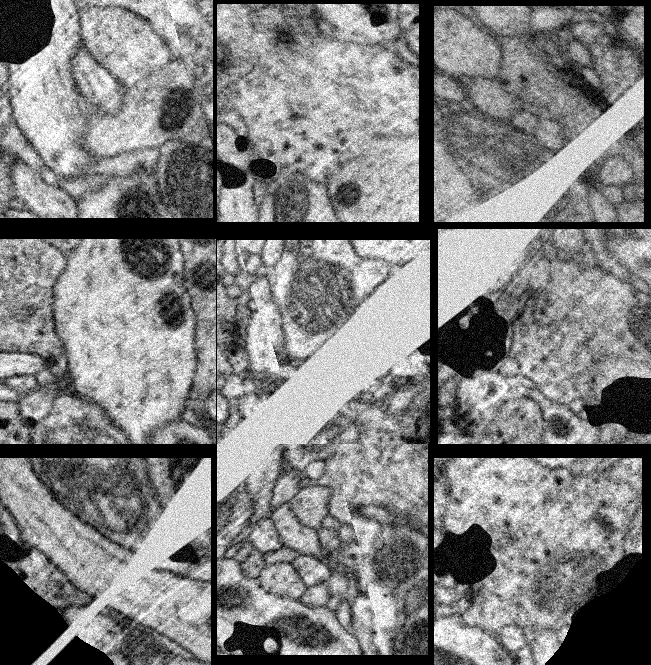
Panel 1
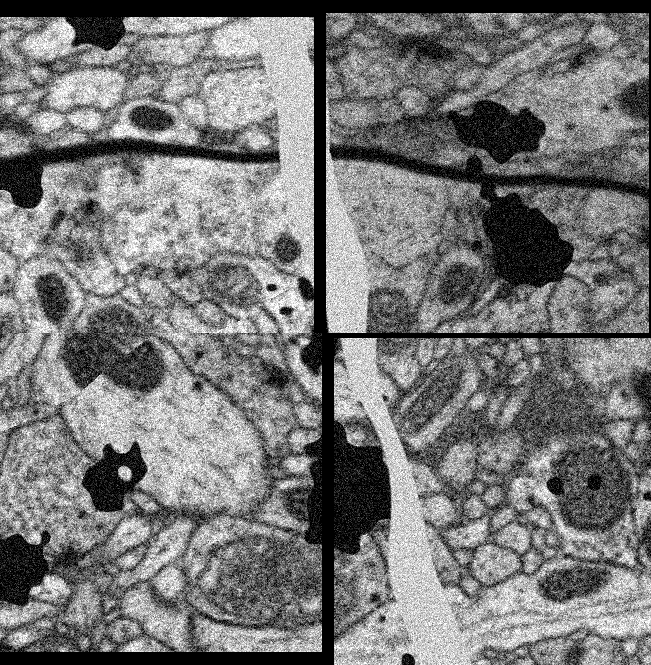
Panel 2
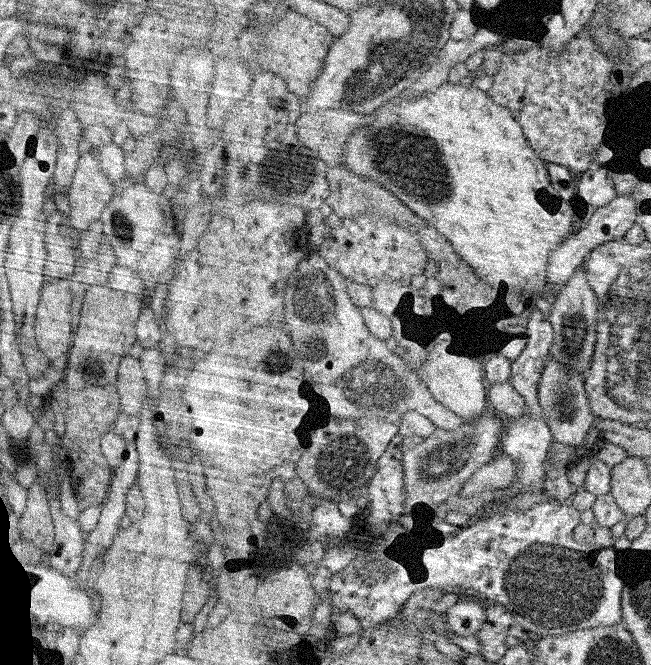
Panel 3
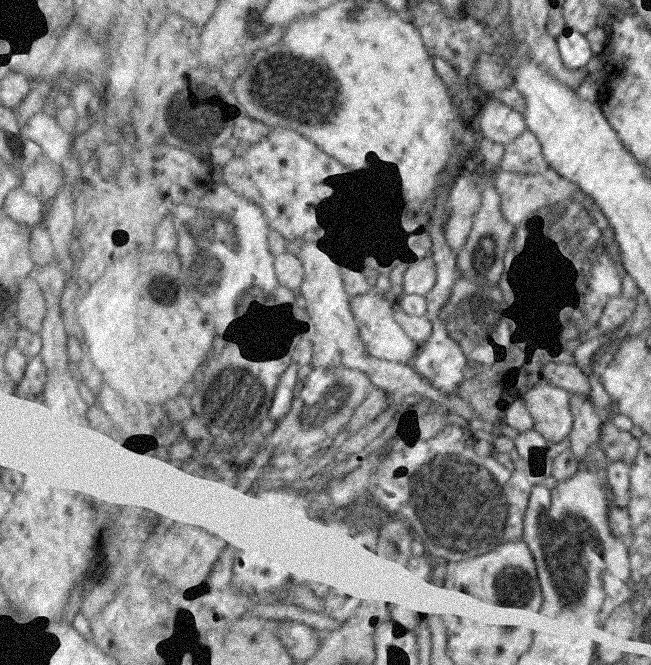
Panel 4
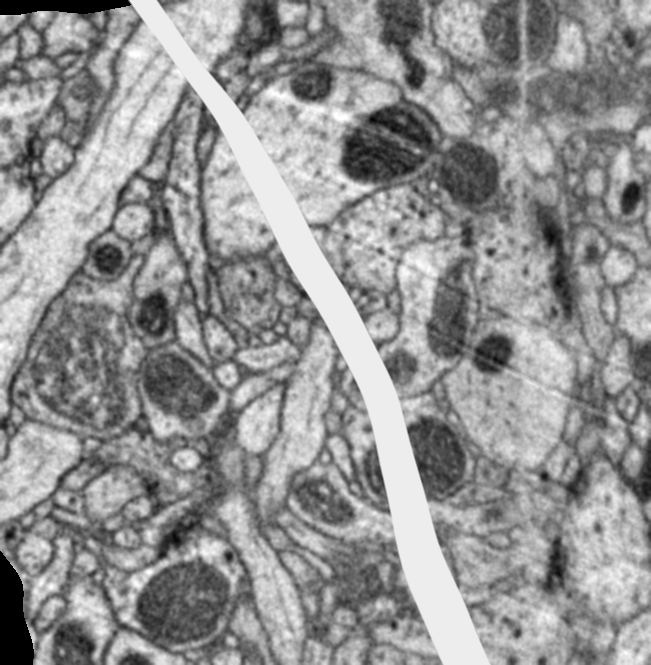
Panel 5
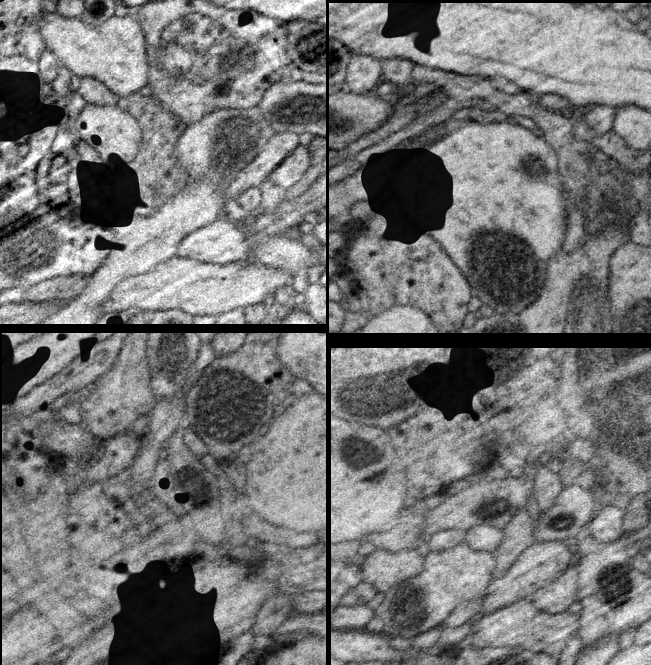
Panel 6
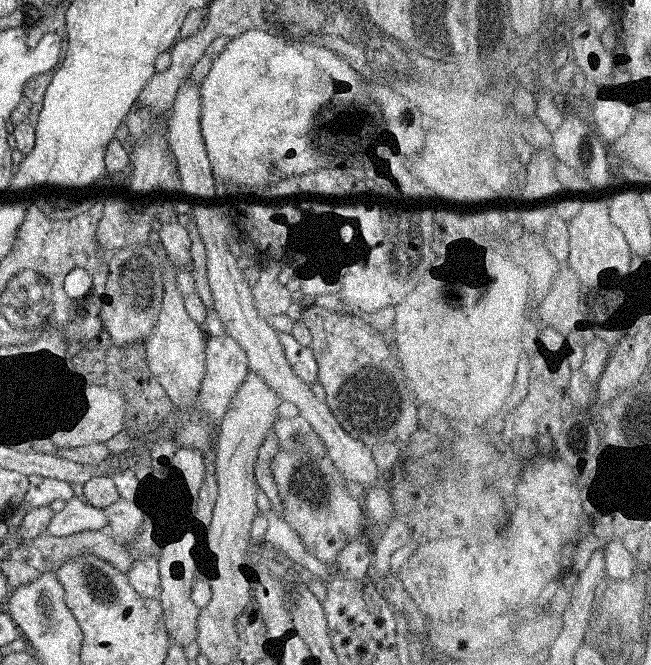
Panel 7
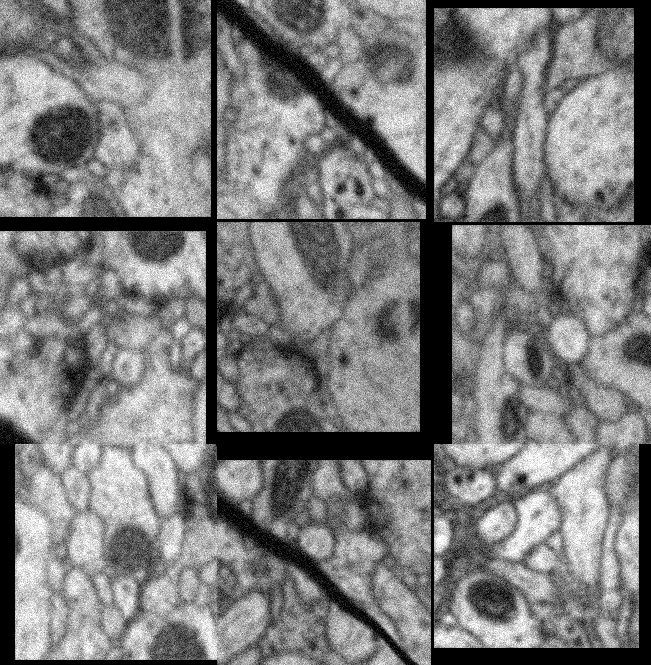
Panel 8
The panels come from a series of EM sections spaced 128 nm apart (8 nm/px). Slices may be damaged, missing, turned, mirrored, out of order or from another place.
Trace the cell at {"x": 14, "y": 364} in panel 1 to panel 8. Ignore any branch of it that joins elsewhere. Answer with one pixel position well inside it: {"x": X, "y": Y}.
{"x": 239, "y": 474}

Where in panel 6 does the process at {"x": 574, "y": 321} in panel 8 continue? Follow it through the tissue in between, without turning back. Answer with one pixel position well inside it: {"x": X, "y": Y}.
{"x": 607, "y": 528}

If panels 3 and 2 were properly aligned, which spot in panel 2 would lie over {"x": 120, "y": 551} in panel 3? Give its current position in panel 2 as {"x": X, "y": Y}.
{"x": 505, "y": 96}

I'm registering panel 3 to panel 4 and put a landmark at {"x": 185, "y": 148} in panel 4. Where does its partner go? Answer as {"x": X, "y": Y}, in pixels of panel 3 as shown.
{"x": 276, "y": 209}

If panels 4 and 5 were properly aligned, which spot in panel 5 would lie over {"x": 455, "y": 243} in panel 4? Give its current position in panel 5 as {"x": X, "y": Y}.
{"x": 187, "y": 321}

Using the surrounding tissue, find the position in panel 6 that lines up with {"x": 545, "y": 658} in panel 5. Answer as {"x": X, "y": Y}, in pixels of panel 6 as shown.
{"x": 74, "y": 583}

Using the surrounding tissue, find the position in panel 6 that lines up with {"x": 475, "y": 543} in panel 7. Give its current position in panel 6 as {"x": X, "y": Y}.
{"x": 145, "y": 547}

